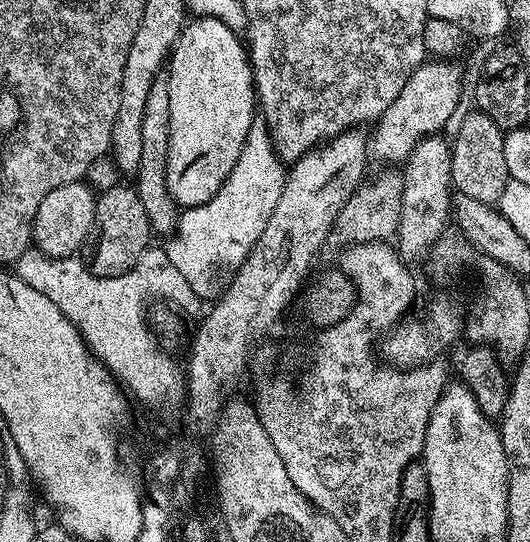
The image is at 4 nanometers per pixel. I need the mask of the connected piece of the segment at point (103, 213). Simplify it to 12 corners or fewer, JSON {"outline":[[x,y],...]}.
{"outline":[[136,186],[97,195],[93,256],[99,277],[130,271],[151,246]]}

